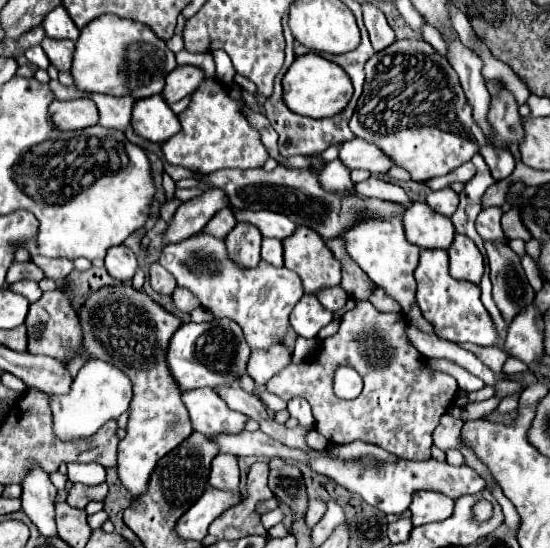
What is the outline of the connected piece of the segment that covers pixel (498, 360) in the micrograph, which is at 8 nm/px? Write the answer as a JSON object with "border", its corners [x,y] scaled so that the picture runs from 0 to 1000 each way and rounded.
{"border":[[[847,626],[840,633],[851,637],[851,641],[858,641],[898,681],[909,681],[913,670],[916,670],[916,662],[920,662],[920,655],[924,655],[924,648],[916,641],[909,641],[909,637],[876,637],[876,633],[865,633],[865,630],[855,630],[855,626]]]}

